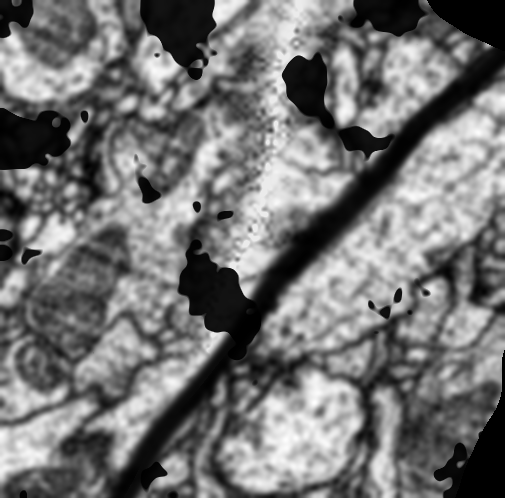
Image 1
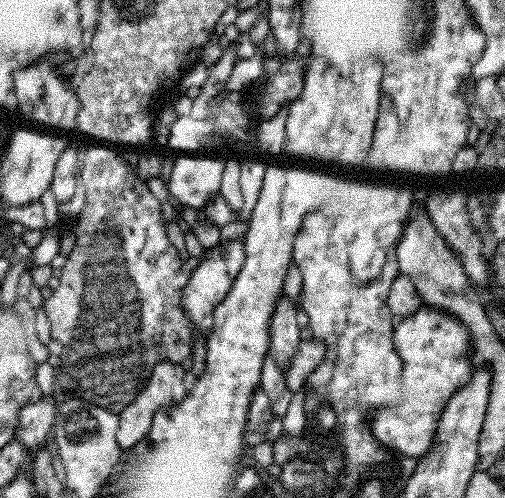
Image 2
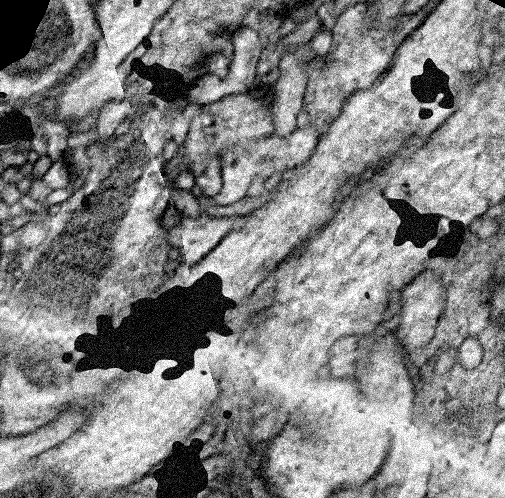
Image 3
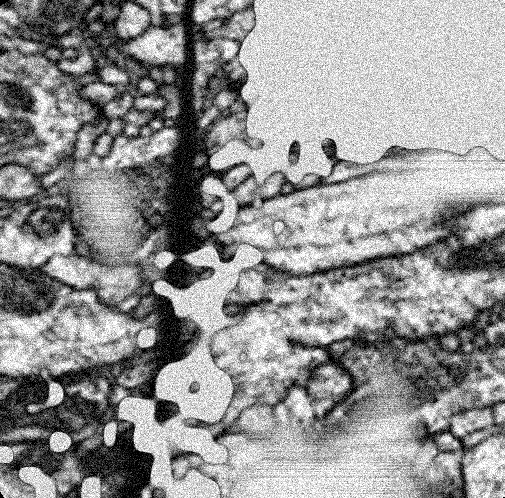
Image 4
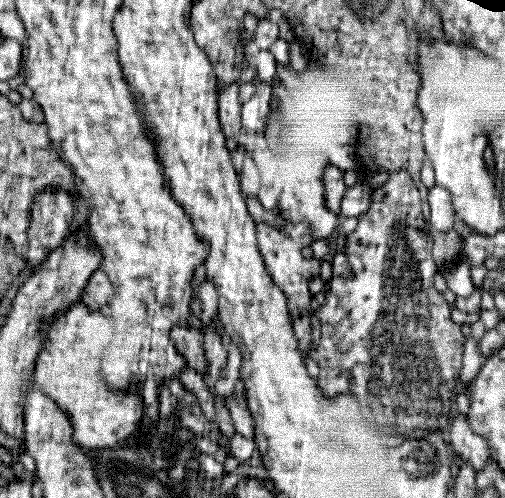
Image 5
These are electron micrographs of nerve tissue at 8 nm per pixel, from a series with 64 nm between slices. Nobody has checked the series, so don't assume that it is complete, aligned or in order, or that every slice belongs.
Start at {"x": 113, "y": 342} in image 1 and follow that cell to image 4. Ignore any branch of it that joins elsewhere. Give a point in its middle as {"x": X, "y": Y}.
{"x": 112, "y": 286}

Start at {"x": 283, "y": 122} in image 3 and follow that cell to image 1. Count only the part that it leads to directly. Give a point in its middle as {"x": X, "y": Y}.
{"x": 344, "y": 72}

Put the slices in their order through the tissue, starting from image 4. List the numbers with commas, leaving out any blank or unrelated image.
4, 2, 5, 3, 1

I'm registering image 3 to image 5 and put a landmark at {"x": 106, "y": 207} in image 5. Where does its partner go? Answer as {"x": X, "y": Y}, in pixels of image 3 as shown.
{"x": 372, "y": 275}

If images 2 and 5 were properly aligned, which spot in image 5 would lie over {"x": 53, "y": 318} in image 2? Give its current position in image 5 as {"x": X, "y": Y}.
{"x": 455, "y": 353}

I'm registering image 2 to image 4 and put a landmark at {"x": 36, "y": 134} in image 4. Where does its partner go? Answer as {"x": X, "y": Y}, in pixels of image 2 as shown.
{"x": 5, "y": 377}

